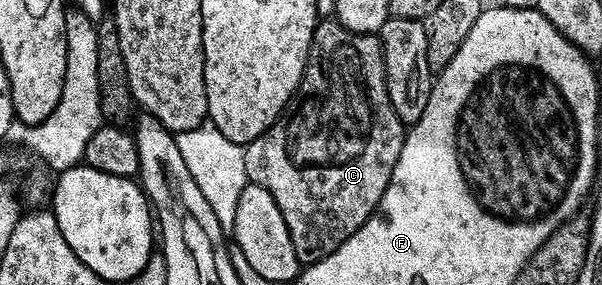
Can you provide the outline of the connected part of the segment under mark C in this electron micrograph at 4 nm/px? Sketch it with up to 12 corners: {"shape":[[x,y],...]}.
{"shape":[[315,25],[286,117],[244,146],[296,251],[378,211],[405,124],[378,34]]}

